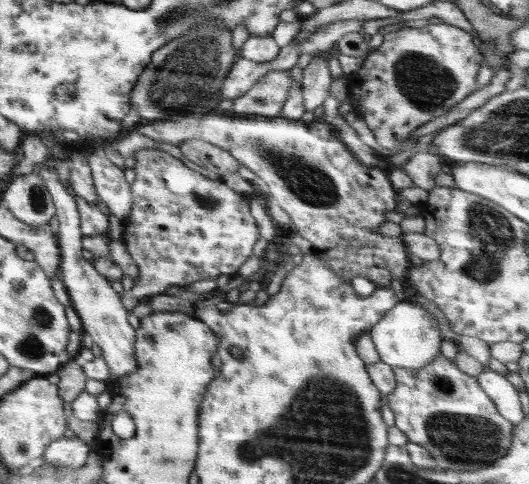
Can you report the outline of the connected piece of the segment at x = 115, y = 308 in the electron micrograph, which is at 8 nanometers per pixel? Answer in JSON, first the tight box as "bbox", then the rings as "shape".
{"bbox":[35,163,138,379],"shape":[[[42,163],[35,167],[37,167],[37,175],[45,180],[45,186],[47,186],[55,210],[57,210],[57,219],[59,220],[57,243],[61,258],[59,279],[68,291],[71,306],[81,320],[83,332],[91,335],[95,345],[101,349],[102,358],[108,365],[110,379],[127,376],[138,368],[134,352],[136,329],[127,321],[128,313],[121,303],[121,293],[113,290],[110,279],[103,277],[93,267],[93,264],[83,258],[81,254],[84,249],[82,247],[84,236],[80,231],[80,214],[70,189],[61,185],[55,170],[45,167]]]}

